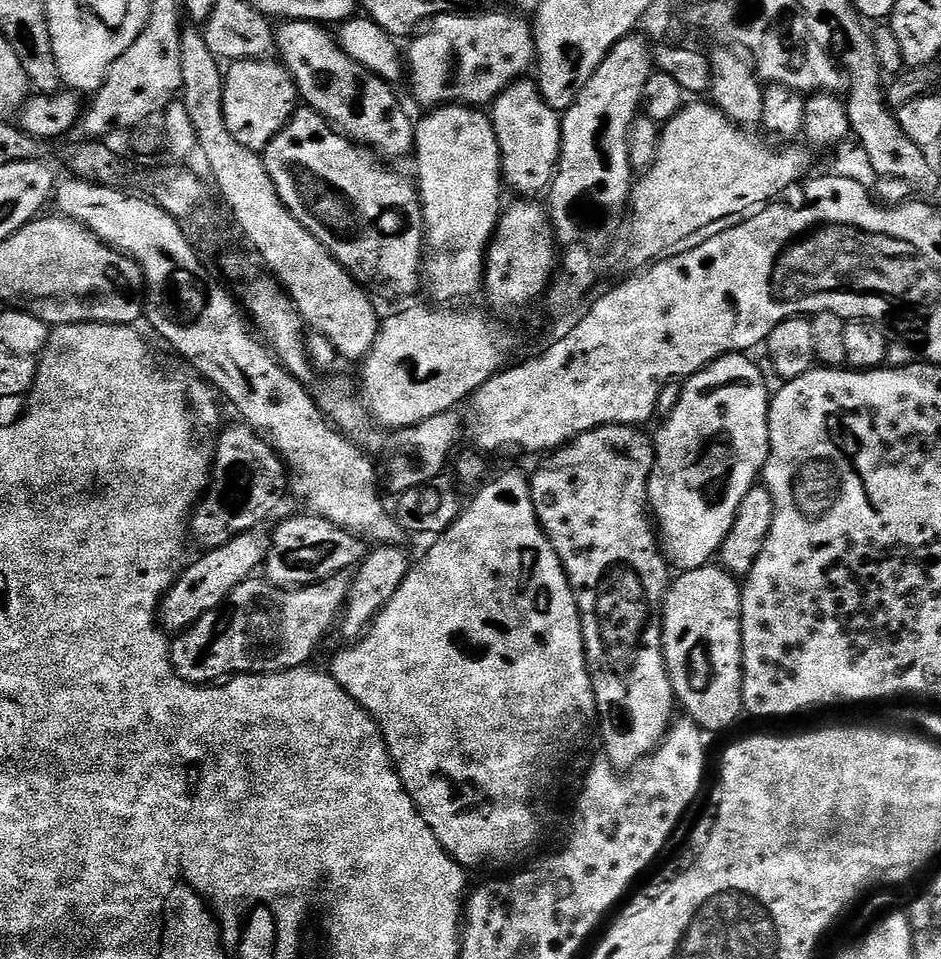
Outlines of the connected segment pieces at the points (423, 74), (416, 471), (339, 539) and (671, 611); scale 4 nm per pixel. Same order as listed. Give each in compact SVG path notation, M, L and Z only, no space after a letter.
M480 12L477 16L460 16L464 14L445 14L437 16L427 25L428 32L421 31L415 37L409 48L406 48L406 81L412 87L412 96L420 104L425 104L425 109L431 110L437 106L446 104L463 104L465 106L488 106L496 97L501 96L515 80L521 79L525 75L524 72L533 67L536 58L536 38L534 28L531 23L528 24L520 16L515 16L512 12Z
M452 409L434 415L413 427L397 429L388 442L388 462L386 474L388 484L395 495L401 495L410 489L433 483L444 470L449 454L466 434L466 420L461 411Z
M305 515L294 516L280 523L274 534L271 533L264 576L276 587L292 589L317 584L331 576L347 573L347 568L355 569L369 554L370 548L363 535L335 525L322 516Z
M705 566L695 568L689 572L680 572L679 575L669 583L667 592L664 593L664 607L662 619L664 621L664 666L666 669L666 680L670 685L670 691L675 694L679 707L685 708L687 719L693 720L705 733L720 732L728 728L744 712L744 647L742 646L742 630L740 629L740 598L742 595L741 585L737 577L732 573L724 571L719 566Z

